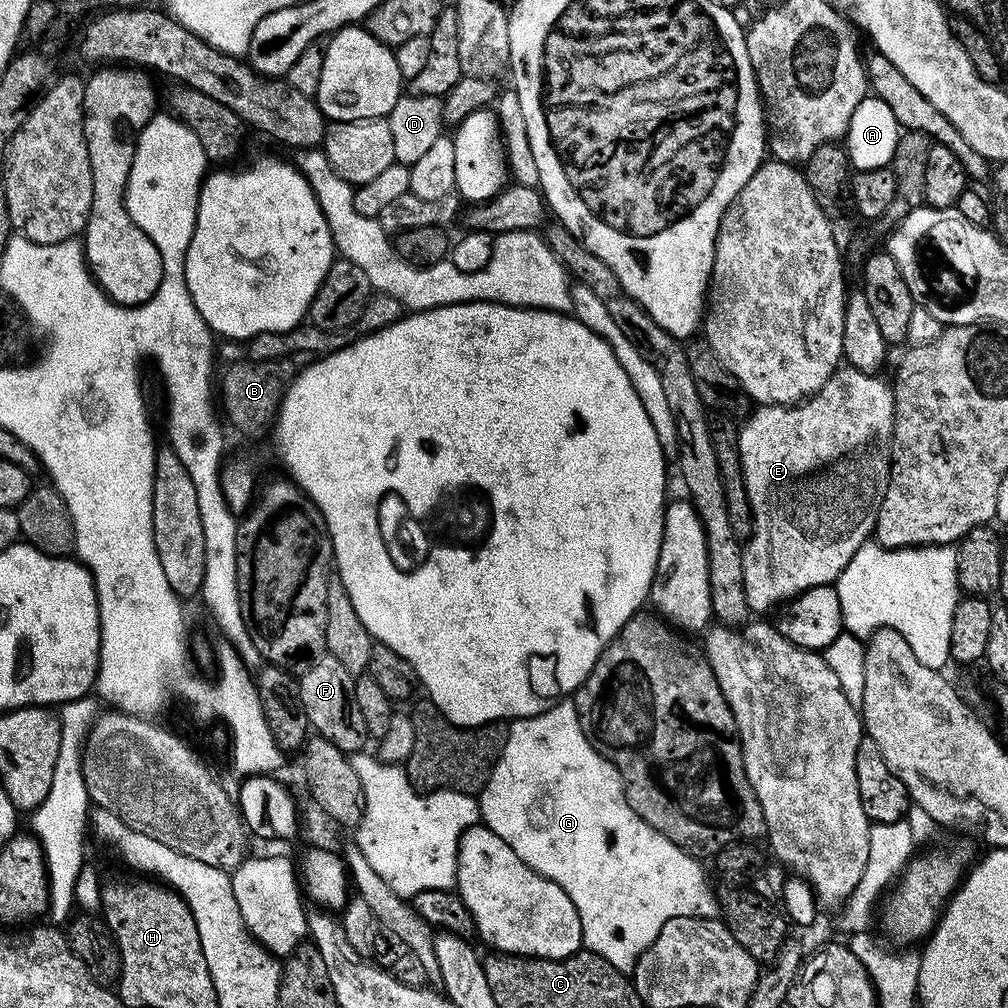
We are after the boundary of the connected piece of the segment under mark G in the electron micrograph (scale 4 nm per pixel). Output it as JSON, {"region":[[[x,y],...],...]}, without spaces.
{"region":[[[561,699],[559,702],[553,703],[552,707],[542,714],[527,716],[509,723],[507,729],[506,746],[493,769],[492,778],[486,782],[486,786],[478,797],[480,819],[483,827],[498,834],[498,838],[502,838],[502,842],[506,842],[506,846],[510,846],[510,850],[514,850],[514,854],[518,854],[518,858],[522,858],[522,862],[526,862],[526,866],[530,866],[530,870],[542,874],[547,880],[562,886],[562,890],[566,890],[570,902],[574,902],[574,910],[578,910],[578,918],[582,922],[583,947],[587,951],[607,958],[632,955],[635,957],[638,950],[652,945],[654,938],[660,933],[662,926],[666,926],[666,922],[670,922],[670,918],[679,916],[716,918],[721,915],[722,905],[717,893],[715,891],[712,893],[712,888],[708,885],[708,876],[704,873],[703,866],[700,865],[703,863],[697,857],[691,856],[689,852],[683,852],[678,846],[674,846],[674,842],[670,842],[670,838],[658,834],[658,830],[654,830],[654,826],[650,826],[642,818],[638,818],[638,814],[634,814],[634,810],[624,797],[624,783],[618,770],[602,753],[594,750],[594,746],[586,738],[586,734],[578,722],[576,705],[571,699]]]}

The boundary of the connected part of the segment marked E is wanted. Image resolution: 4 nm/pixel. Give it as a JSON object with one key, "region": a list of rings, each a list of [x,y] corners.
{"region":[[[851,366],[837,368],[831,378],[821,388],[799,404],[766,404],[756,406],[743,417],[739,425],[736,445],[740,451],[740,469],[746,486],[748,501],[752,507],[750,535],[743,545],[742,578],[746,590],[746,602],[753,613],[768,612],[772,607],[783,605],[795,600],[812,587],[835,585],[836,580],[846,570],[850,558],[858,554],[863,544],[869,543],[870,537],[876,531],[878,510],[882,506],[882,498],[888,489],[888,475],[892,469],[892,431],[894,430],[894,394],[892,384],[883,380],[883,375],[869,374]]]}

